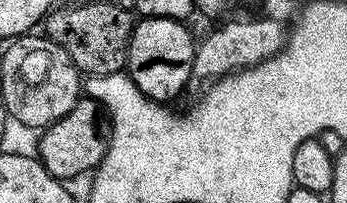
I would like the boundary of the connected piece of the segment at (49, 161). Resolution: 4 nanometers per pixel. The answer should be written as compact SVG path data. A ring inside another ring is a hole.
M84 95L70 112L62 115L62 119L58 119L53 125L49 125L39 137L38 156L46 171L50 171L50 175L61 179L80 177L83 173L91 174L106 155L112 138L112 118L100 102Z

